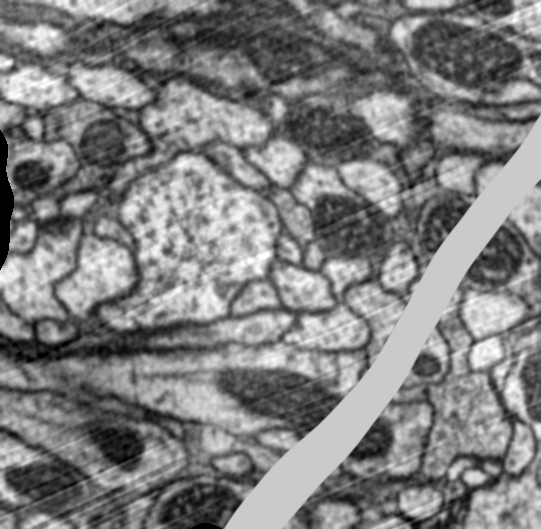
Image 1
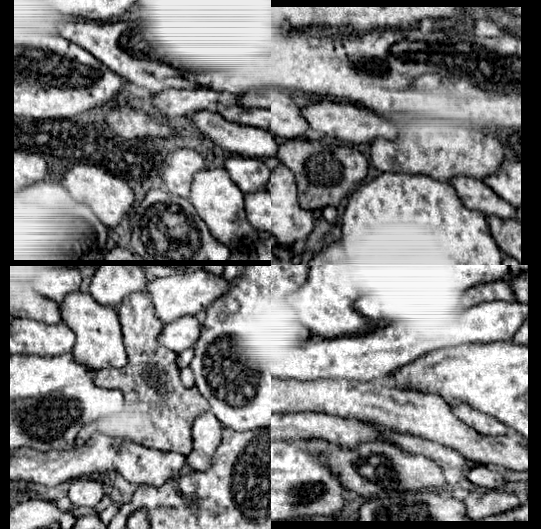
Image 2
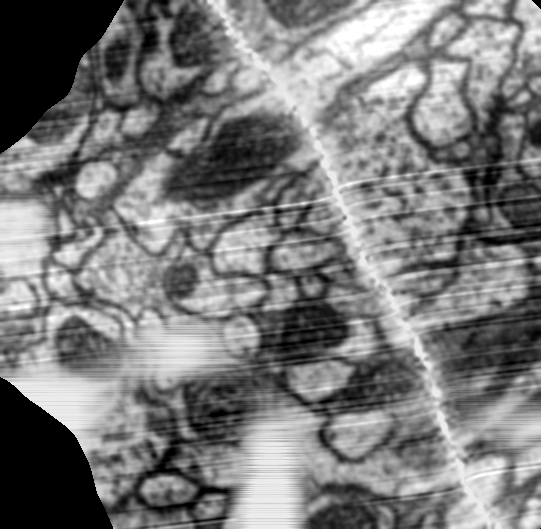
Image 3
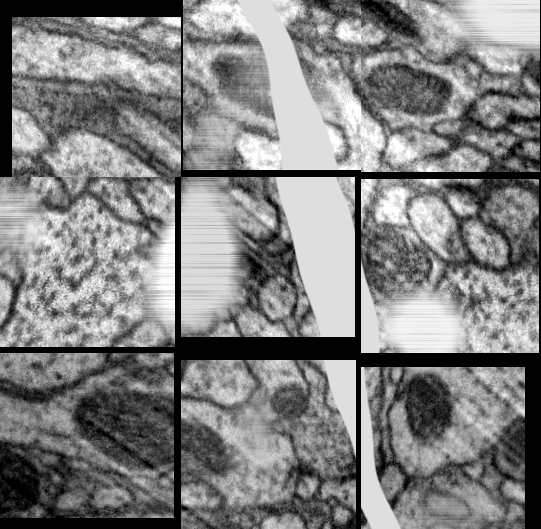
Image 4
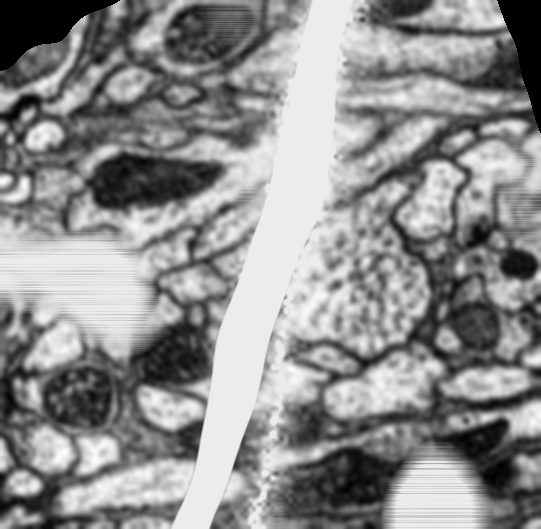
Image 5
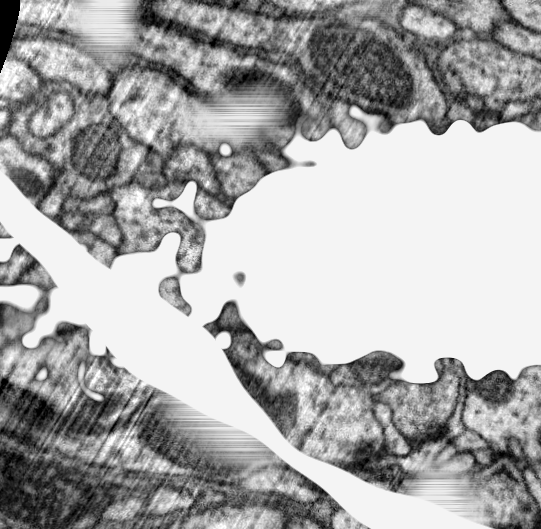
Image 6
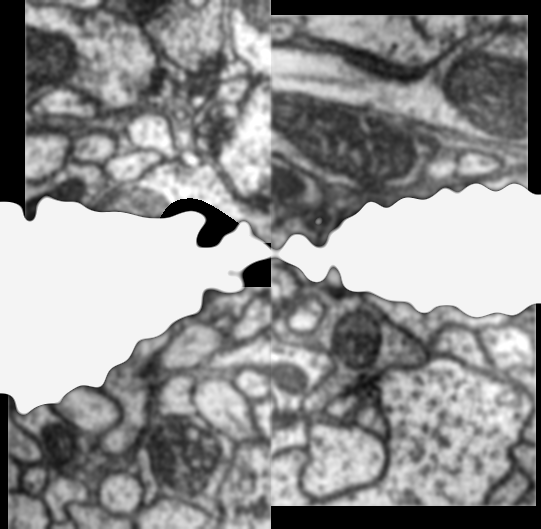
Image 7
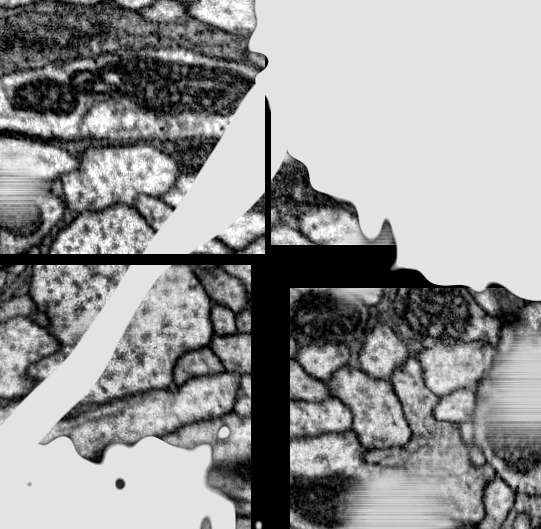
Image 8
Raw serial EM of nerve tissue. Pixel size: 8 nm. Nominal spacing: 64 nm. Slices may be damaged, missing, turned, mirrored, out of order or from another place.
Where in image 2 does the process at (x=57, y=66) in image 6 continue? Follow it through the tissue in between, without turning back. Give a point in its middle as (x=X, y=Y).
(x=349, y=122)

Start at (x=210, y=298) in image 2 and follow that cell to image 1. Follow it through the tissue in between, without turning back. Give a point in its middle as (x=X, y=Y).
(x=483, y=313)

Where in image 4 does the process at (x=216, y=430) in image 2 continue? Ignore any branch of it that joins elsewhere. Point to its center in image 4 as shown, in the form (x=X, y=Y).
(x=391, y=481)

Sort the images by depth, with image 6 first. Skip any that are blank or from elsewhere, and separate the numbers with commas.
6, 7, 4, 3, 1, 5, 8, 2

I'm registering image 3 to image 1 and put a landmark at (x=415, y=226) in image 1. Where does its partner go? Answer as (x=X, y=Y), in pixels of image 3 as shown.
(x=253, y=380)

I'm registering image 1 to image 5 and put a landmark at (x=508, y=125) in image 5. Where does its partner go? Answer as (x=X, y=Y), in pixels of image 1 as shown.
(x=14, y=328)

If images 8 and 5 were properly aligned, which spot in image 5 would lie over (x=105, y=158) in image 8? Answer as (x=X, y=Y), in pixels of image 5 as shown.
(x=395, y=402)

